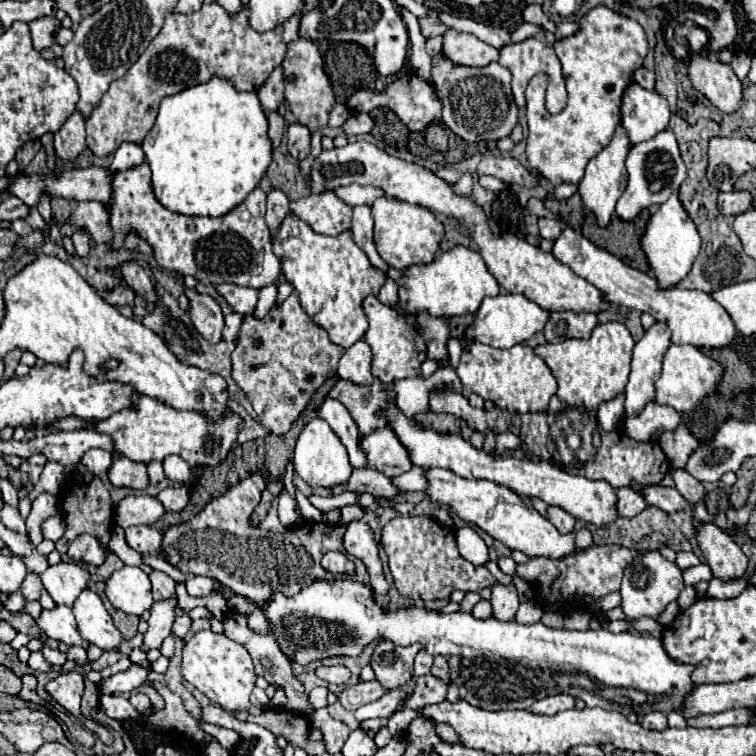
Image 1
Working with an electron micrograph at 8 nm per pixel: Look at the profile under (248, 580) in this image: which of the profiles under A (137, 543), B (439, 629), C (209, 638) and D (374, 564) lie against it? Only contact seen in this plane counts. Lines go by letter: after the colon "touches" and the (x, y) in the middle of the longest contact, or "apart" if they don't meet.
A: touches (162, 545)
B: touches (296, 593)
C: apart
D: touches (343, 541)

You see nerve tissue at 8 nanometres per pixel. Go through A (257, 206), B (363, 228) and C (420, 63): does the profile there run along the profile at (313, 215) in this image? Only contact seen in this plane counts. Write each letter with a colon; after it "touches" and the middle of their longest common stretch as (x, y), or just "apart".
A: apart
B: touches (351, 218)
C: apart

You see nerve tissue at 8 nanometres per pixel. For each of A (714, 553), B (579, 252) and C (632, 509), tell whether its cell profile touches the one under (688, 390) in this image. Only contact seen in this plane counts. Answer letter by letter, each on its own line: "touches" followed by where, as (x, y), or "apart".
A: apart
B: touches (690, 344)
C: apart

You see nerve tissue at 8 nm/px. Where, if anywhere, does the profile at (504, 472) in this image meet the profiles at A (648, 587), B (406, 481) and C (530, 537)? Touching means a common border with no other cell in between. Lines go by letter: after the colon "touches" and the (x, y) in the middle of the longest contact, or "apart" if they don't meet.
A: apart
B: touches (420, 466)
C: touches (479, 478)

